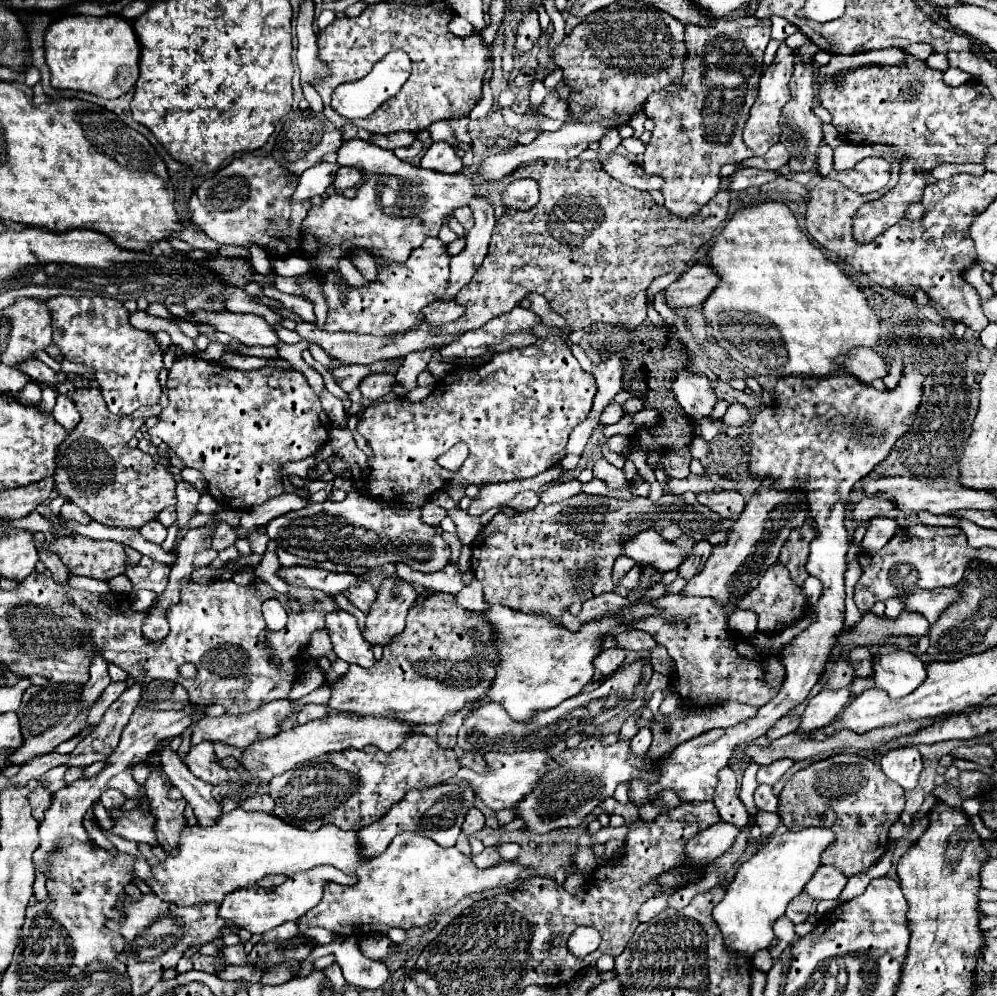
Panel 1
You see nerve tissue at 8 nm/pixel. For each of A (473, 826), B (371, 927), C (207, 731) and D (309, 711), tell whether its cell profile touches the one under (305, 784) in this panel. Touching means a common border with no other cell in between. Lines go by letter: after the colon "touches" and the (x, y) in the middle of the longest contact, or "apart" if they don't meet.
A: apart
B: touches (313, 829)
C: apart
D: apart

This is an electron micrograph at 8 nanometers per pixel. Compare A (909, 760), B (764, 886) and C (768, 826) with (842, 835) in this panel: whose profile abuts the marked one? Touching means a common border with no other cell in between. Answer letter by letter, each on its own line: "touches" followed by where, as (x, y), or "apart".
A: touches (889, 777)
B: touches (819, 827)
C: touches (780, 818)

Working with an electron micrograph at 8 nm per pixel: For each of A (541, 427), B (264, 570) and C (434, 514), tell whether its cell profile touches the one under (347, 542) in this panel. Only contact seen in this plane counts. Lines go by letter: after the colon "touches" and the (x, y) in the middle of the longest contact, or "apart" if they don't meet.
A: touches (392, 501)
B: touches (276, 542)
C: touches (424, 521)

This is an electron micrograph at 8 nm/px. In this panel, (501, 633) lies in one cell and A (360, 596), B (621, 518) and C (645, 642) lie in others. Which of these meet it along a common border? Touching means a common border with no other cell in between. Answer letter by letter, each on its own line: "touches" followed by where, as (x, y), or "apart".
A: apart
B: touches (522, 611)
C: touches (620, 628)

